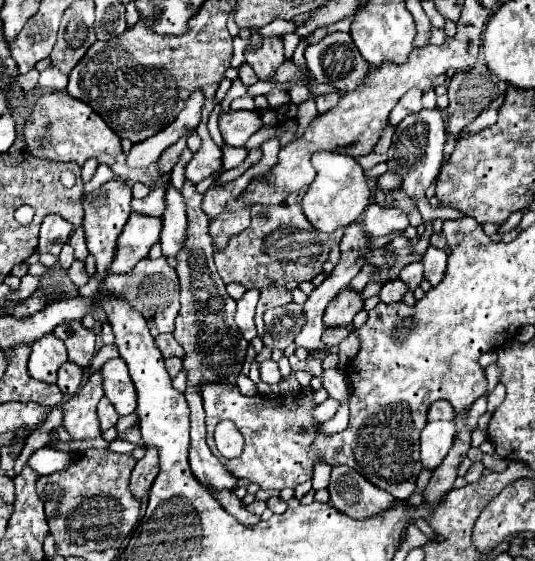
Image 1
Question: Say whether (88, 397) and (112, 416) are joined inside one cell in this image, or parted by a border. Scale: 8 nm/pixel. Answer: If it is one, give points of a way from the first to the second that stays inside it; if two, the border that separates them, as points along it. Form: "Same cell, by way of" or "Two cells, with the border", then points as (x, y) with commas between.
Two cells, with the border (103, 432), (101, 430), (100, 420), (98, 419), (97, 406), (100, 402), (100, 399), (104, 396)

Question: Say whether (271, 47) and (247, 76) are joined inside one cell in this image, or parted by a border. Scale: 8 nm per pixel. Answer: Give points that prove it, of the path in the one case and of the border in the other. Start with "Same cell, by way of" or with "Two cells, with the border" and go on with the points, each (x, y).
Two cells, with the border (246, 63), (248, 63), (248, 65), (250, 65), (250, 67), (254, 69), (259, 79)

